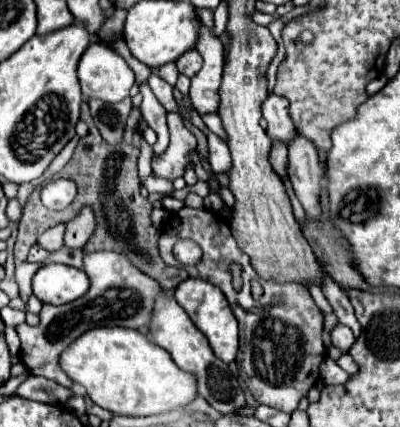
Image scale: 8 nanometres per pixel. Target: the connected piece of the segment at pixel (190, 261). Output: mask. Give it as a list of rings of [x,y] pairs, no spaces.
[[[178,241],[174,247],[174,255],[184,265],[194,265],[200,259],[200,247],[194,241]]]

